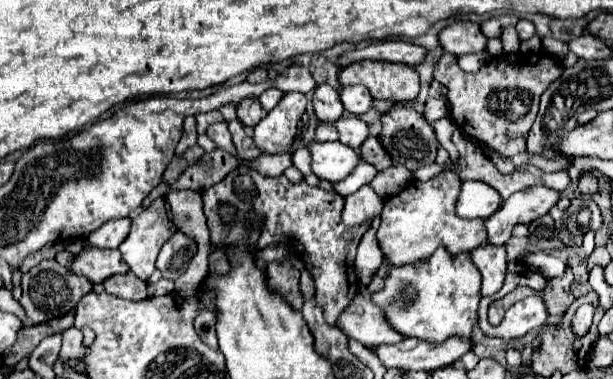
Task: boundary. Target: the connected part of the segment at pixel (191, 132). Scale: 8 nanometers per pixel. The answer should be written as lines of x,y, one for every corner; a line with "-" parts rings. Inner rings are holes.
186,116
184,118
184,134
182,134
182,140
178,142
178,148
176,148
176,156
180,158
190,146
196,144
196,120
194,116

